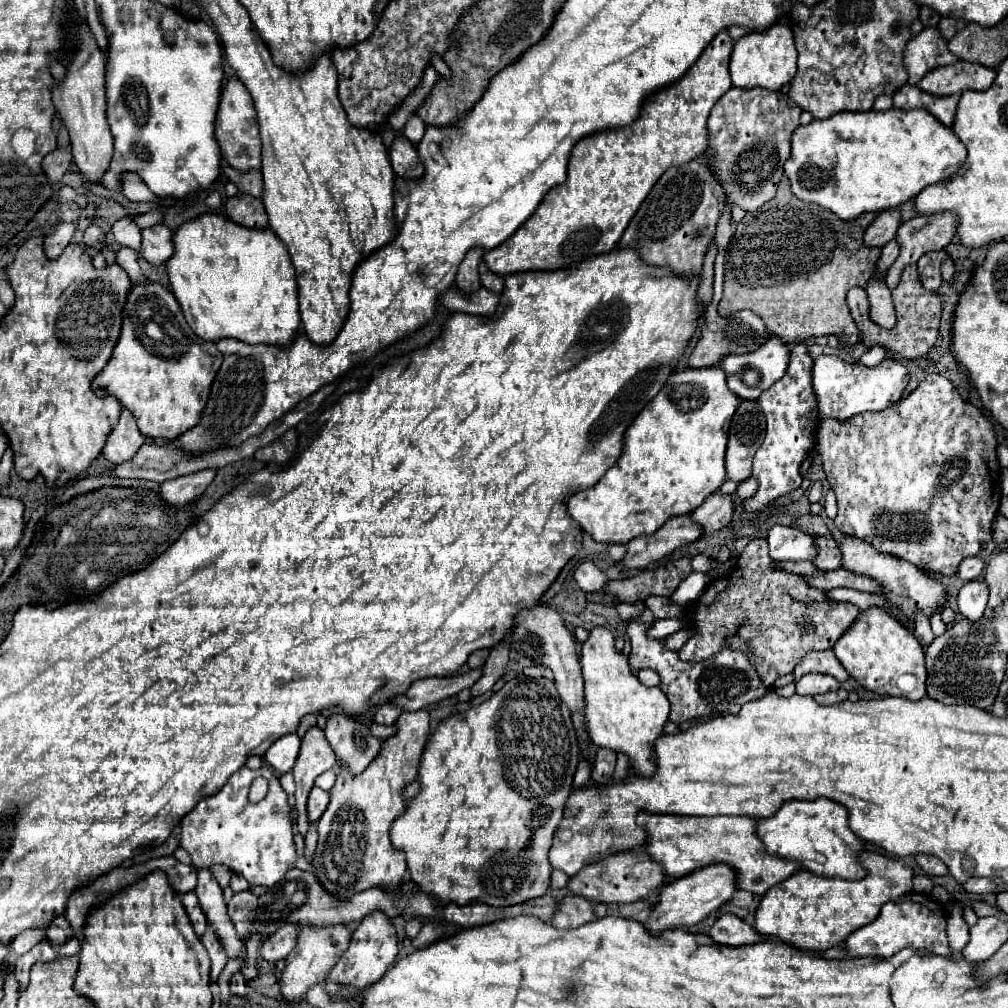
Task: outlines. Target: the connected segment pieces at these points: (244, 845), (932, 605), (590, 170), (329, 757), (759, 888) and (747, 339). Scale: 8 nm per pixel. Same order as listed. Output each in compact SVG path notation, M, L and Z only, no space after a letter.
M241 767L229 777L219 793L203 797L193 811L181 819L181 847L191 855L193 867L225 865L233 873L243 875L251 887L275 887L287 871L295 867L297 849L293 843L287 793L281 789L275 773L271 769L267 773L269 793L261 803L249 803L249 787L261 771Z
M847 537L839 543L841 547L841 553L843 553L843 569L849 569L849 571L855 571L855 573L865 573L873 579L879 579L883 581L881 585L885 585L885 589L889 591L887 593L887 599L897 605L909 619L913 619L913 611L915 609L921 609L927 617L931 617L945 601L945 591L943 591L943 585L933 581L925 571L913 567L911 563L905 563L893 555L885 555L885 553L879 553L875 551L869 543L861 541L861 539L855 539L855 537Z
M721 31L679 81L645 103L643 115L635 123L581 139L571 153L567 181L553 187L535 215L505 243L483 255L491 271L501 277L531 269L555 271L609 253L657 179L669 167L683 165L705 151L709 113L731 89L731 47L727 31Z
M317 725L311 727L301 741L301 751L299 751L297 763L293 767L293 775L295 775L295 783L297 783L295 797L297 797L297 811L299 811L297 829L301 831L301 835L305 835L307 827L309 827L305 805L307 805L307 795L313 787L313 781L323 771L329 771L335 765L335 761L337 761L337 757L333 755L333 749L329 747L329 741L325 739L323 729L319 729Z
M639 813L637 825L647 833L645 851L657 861L663 871L671 877L683 877L691 871L711 865L711 863L729 863L735 865L737 885L751 893L763 895L773 885L785 881L791 873L799 871L797 863L789 863L777 857L767 855L761 839L755 835L755 821L751 817L689 817L689 815L657 815L657 813Z
M711 303L705 311L705 323L701 329L701 337L695 345L695 349L691 351L691 355L687 357L689 367L709 367L709 365L717 365L717 361L723 355L731 355L731 353L751 353L755 351L759 345L763 345L771 335L765 331L763 321L753 313L753 311L739 311L737 315L729 315L729 317L721 317L717 315L717 307L715 303Z

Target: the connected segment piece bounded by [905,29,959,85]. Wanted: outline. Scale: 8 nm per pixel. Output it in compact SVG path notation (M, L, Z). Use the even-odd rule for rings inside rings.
M923 29L905 47L905 69L911 85L917 85L917 81L931 69L953 65L957 61L959 59L953 57L953 53L949 53L947 41L941 39L937 29ZM935 51L937 51L937 57L935 57Z

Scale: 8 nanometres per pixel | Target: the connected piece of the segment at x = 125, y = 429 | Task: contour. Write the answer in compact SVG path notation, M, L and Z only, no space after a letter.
M123 407L119 421L115 423L109 439L105 441L103 457L111 463L123 463L123 461L131 459L143 443L145 443L145 439L141 435L141 431L137 429L137 423L135 423L131 411Z

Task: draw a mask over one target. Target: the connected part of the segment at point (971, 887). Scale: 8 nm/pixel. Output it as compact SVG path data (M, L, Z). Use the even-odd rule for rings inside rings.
M969 879L969 883L963 883L963 887L969 893L999 893L1005 889L1005 887L993 885L989 879Z

